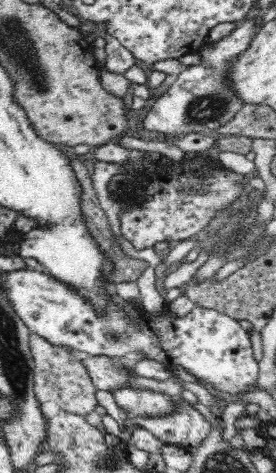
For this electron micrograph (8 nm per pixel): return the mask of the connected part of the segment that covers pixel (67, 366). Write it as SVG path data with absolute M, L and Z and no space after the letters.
M34 332L29 333L28 346L35 362L33 391L39 405L53 401L61 410L83 416L92 413L94 408L98 407L96 398L98 388L94 386L82 361L74 356L74 349L65 345L54 345L50 340Z

